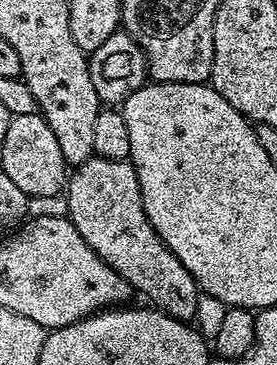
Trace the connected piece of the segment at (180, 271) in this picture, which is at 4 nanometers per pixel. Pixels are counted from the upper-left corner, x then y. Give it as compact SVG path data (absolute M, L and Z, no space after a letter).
M97 156L89 158L87 162L75 167L74 173L69 177L66 183L66 197L68 200L67 217L72 219L74 228L78 228L86 244L90 244L94 252L98 252L102 261L113 266L135 289L137 286L152 301L149 303L155 309L169 314L171 318L177 318L179 322L191 323L195 319L202 291L196 285L194 276L186 272L182 260L178 260L178 256L174 256L174 252L170 252L168 245L154 232L144 211L138 176L131 161L104 159Z

